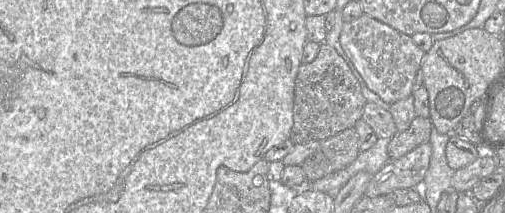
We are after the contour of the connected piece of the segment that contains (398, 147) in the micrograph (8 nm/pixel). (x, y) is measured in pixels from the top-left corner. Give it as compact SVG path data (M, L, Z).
M416 116L406 130L391 138L388 144L390 160L399 159L419 145L429 142L431 130L432 123L429 118Z

